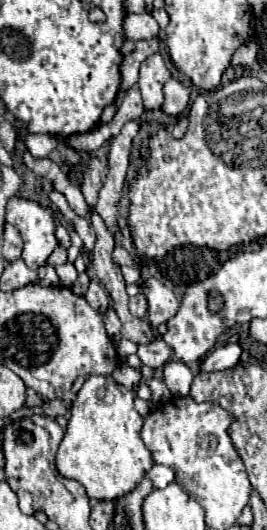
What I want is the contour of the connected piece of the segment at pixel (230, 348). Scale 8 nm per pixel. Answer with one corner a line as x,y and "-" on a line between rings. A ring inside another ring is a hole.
226,343
226,345
210,351
206,355
206,359
202,359
200,369
202,371
222,371
222,369
234,367
240,361
240,355
242,355
240,343

